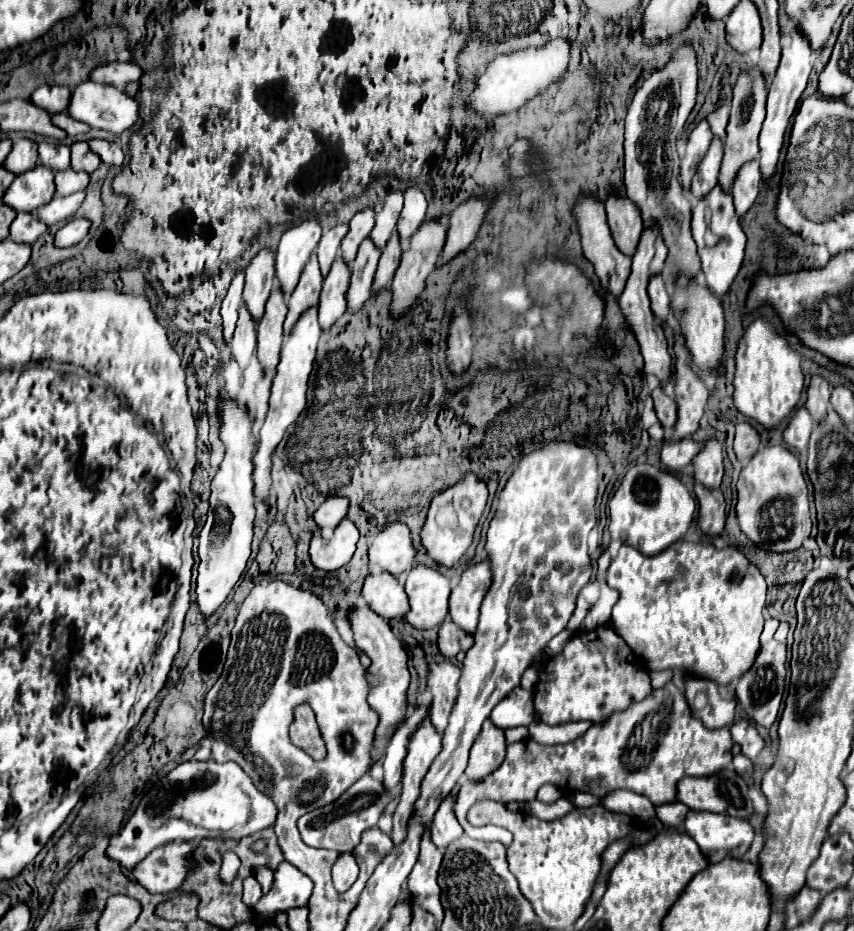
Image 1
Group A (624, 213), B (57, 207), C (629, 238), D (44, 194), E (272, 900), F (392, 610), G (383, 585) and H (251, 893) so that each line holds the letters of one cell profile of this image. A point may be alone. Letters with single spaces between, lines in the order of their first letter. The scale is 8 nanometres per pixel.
A C
B
D
E
F G
H

